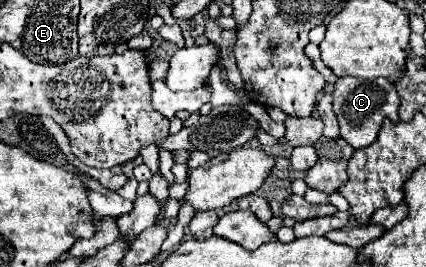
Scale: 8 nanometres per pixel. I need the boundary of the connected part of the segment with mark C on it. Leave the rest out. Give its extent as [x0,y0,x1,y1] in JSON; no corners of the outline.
[333,78,399,150]

